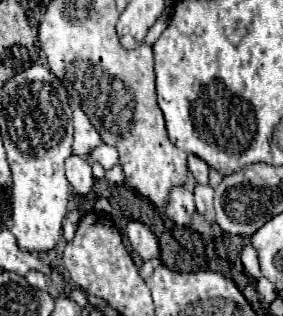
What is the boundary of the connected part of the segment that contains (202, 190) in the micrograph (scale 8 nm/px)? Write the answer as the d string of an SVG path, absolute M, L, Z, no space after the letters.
M196 184L194 188L194 200L196 200L196 210L200 214L206 216L206 220L214 220L214 208L212 208L212 198L214 198L214 190L212 186L202 186L202 184Z

